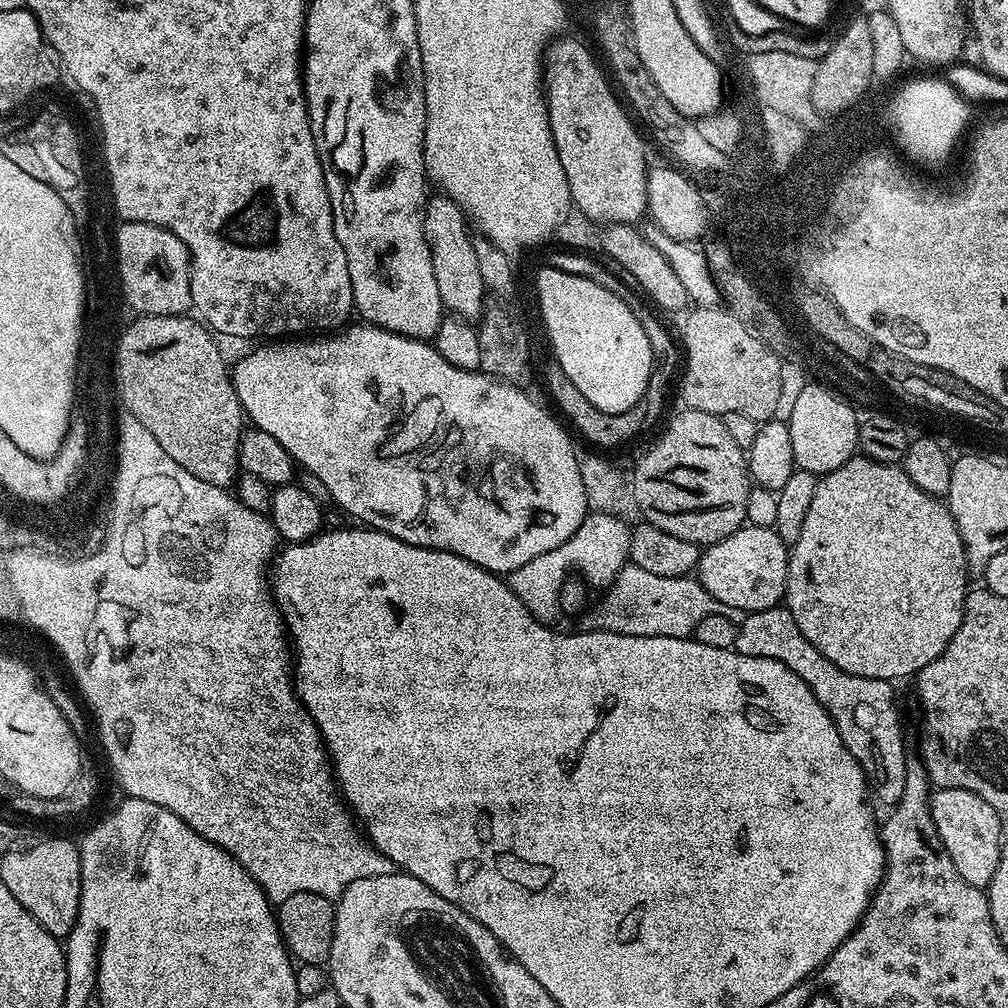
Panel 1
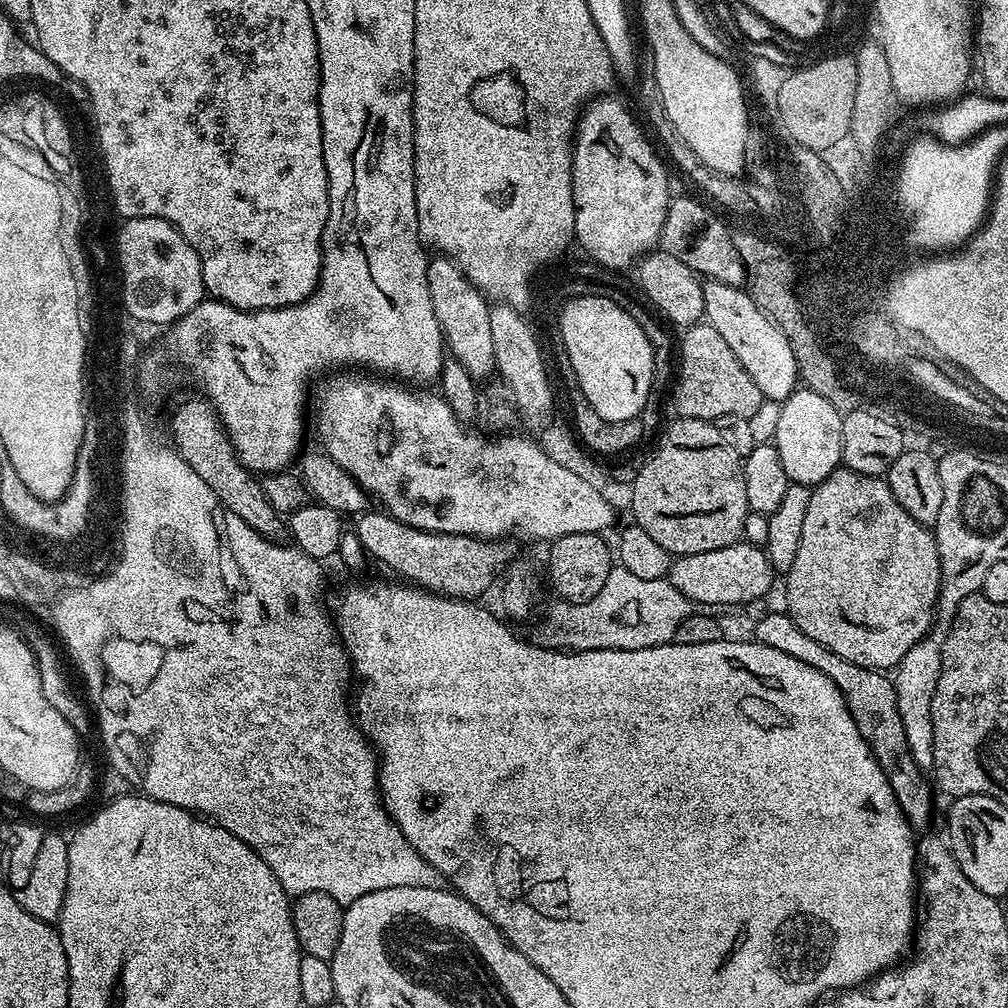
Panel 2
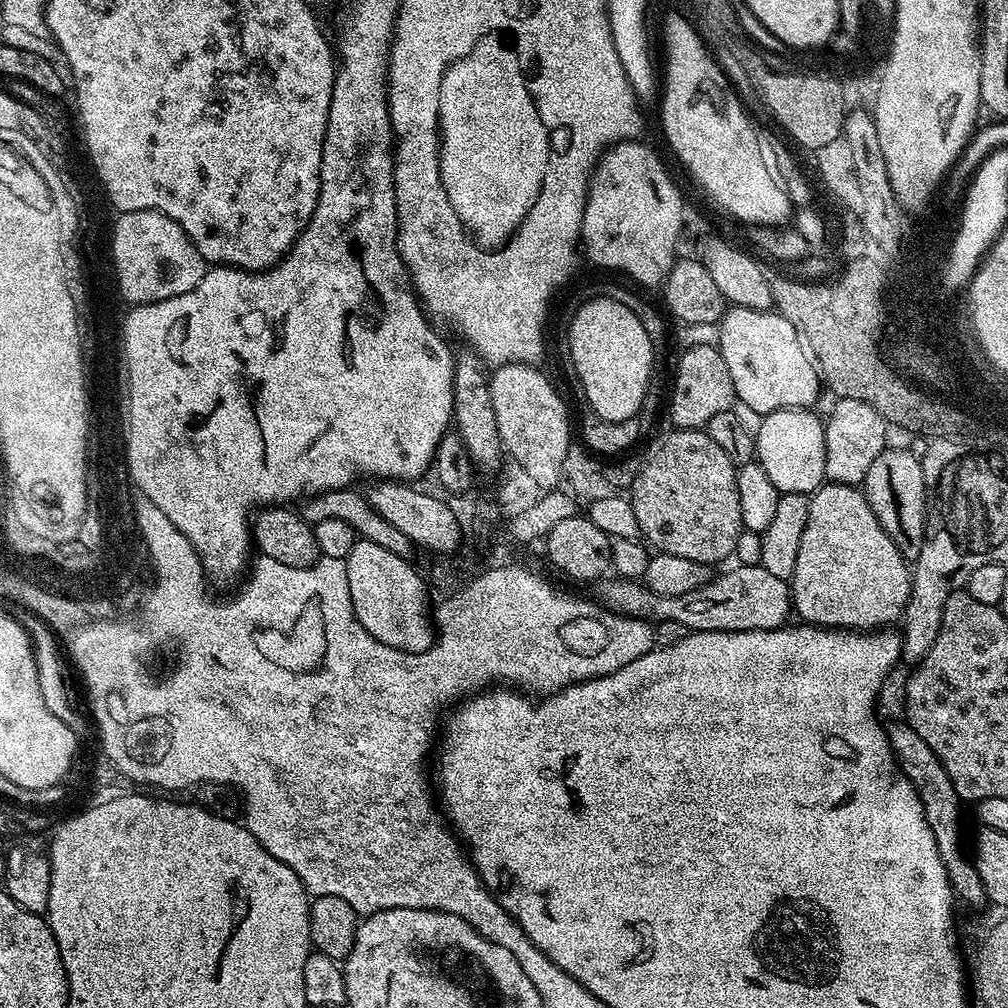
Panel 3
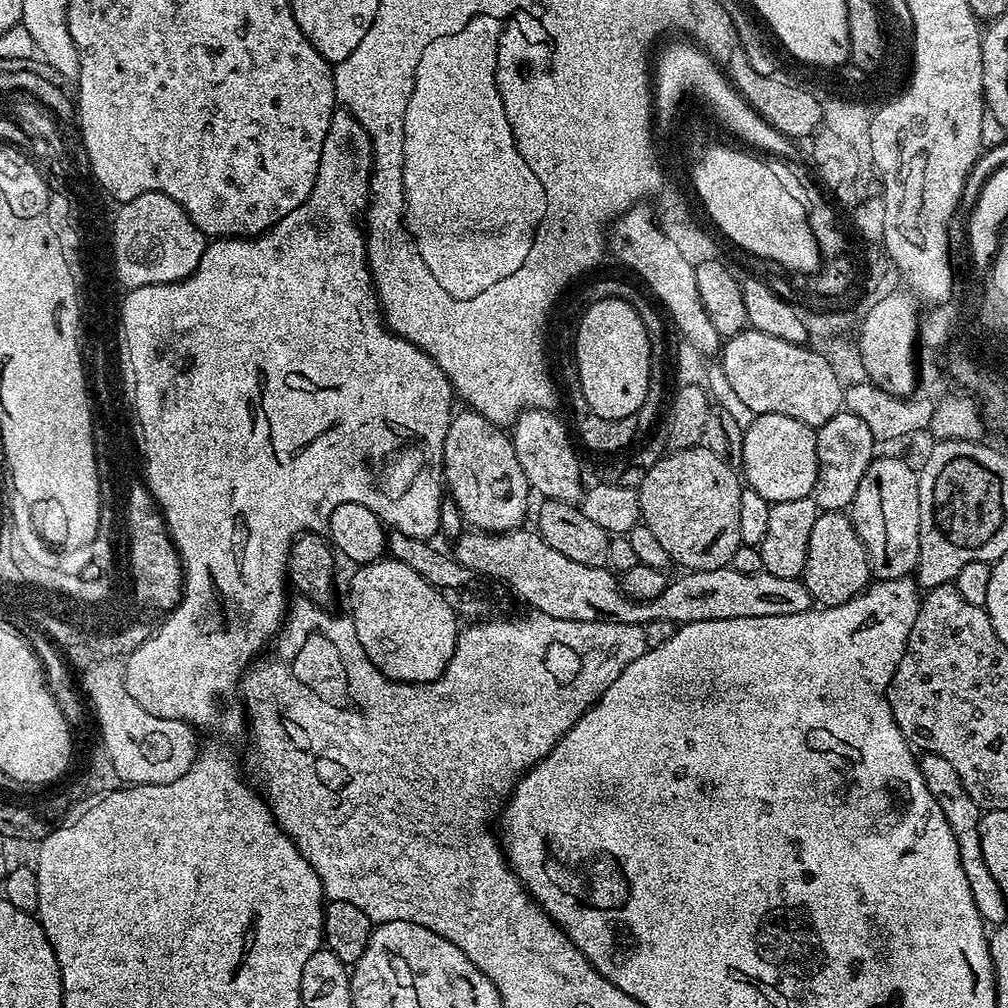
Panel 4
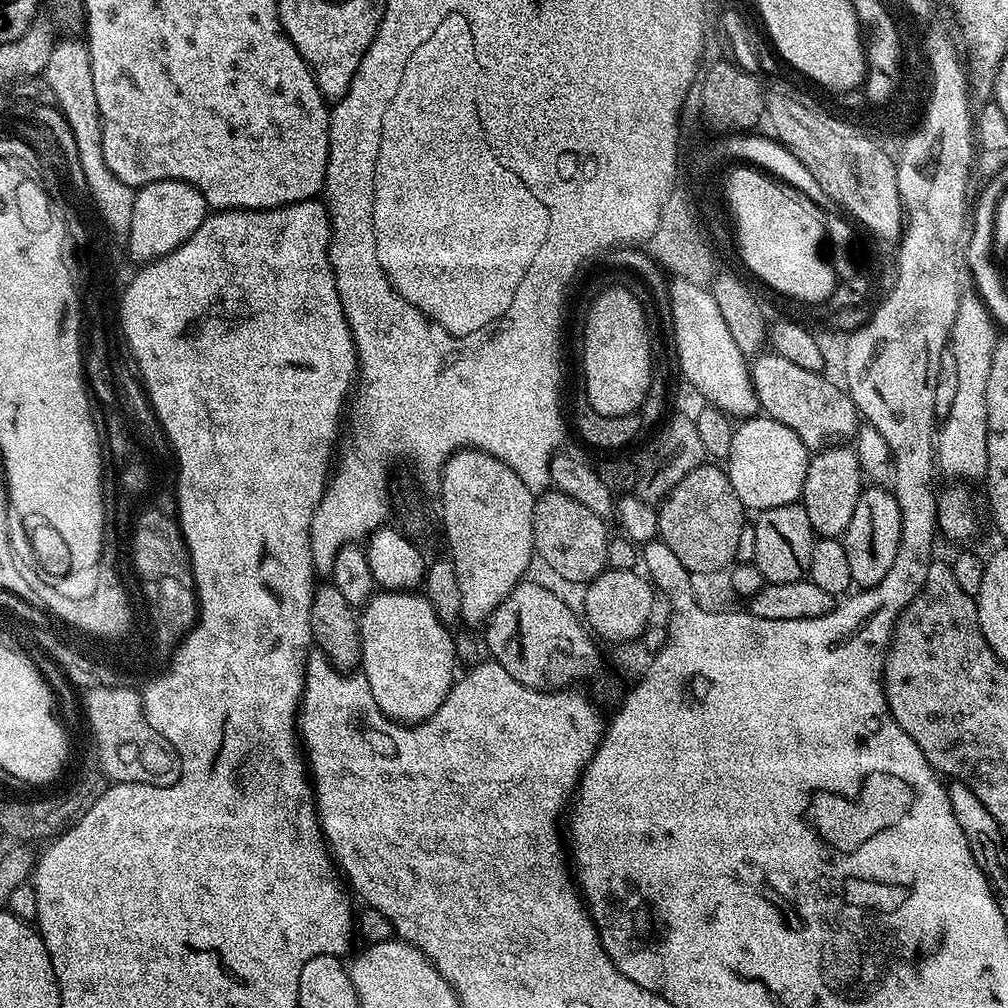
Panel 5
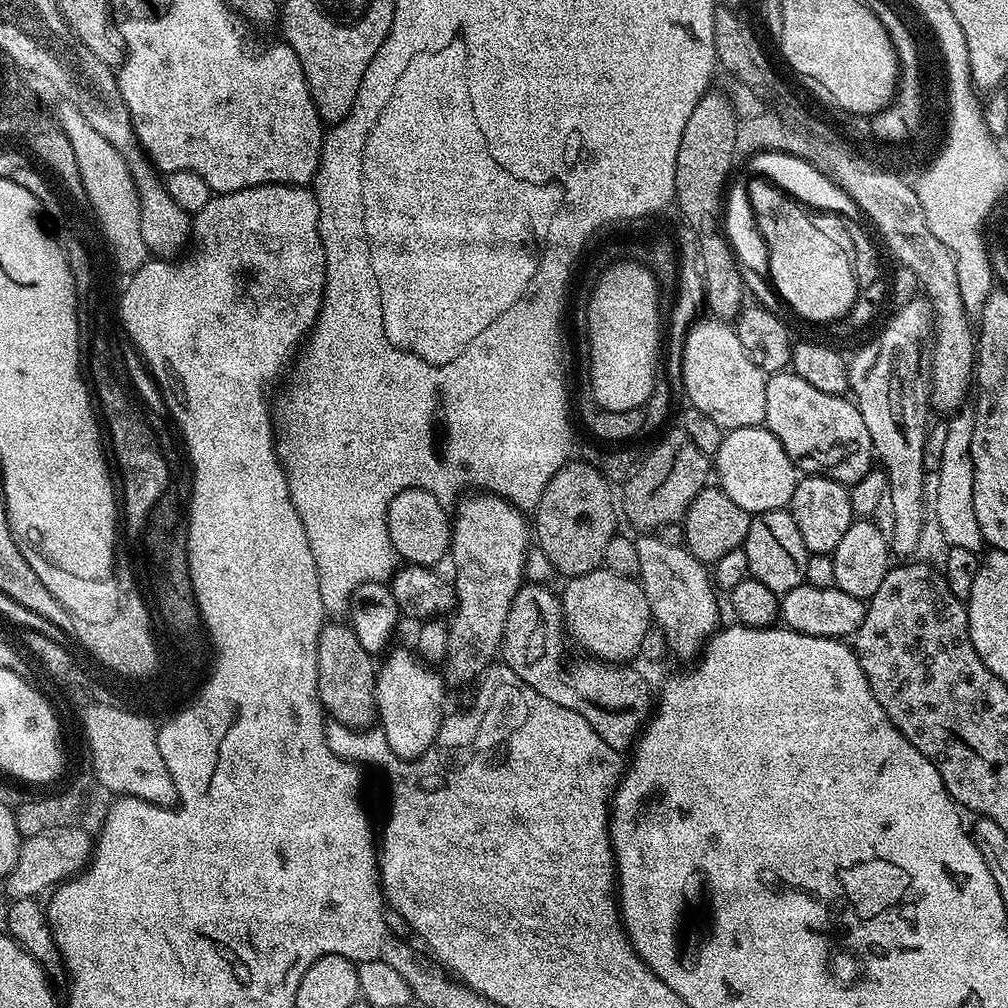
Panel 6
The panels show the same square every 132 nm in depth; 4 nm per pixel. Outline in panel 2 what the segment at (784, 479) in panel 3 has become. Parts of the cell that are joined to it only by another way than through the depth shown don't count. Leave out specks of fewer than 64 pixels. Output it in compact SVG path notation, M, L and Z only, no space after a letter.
M807 386L797 387L791 392L787 400L779 405L780 413L776 416L776 437L774 443L778 450L778 458L782 458L782 470L786 470L789 481L794 484L807 484L815 486L821 484L824 479L836 468L841 467L844 455L842 454L842 426L844 416L842 412L830 401L812 391Z

